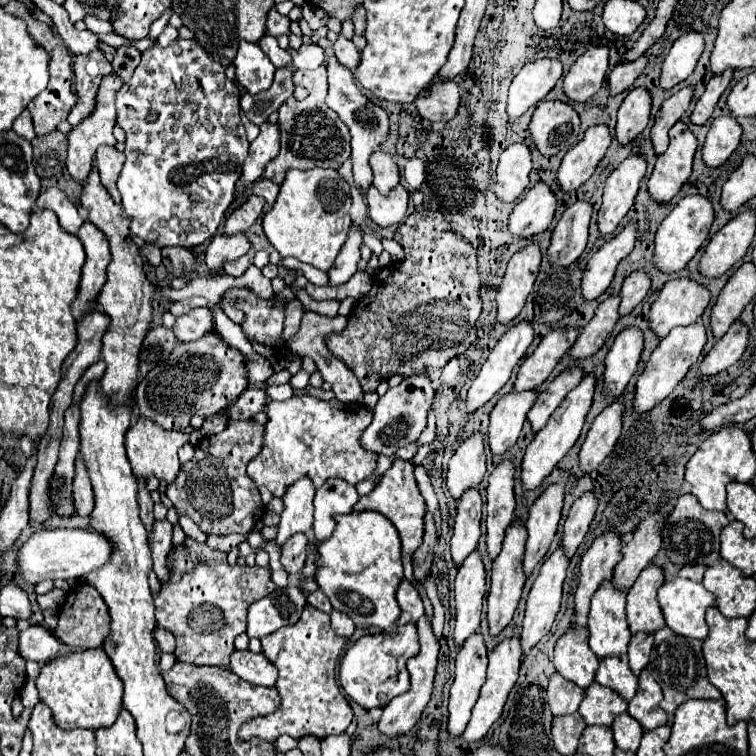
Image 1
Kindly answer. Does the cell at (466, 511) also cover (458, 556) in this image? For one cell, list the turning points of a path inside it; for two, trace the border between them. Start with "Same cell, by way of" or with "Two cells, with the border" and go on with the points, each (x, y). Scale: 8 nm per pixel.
Same cell, by way of (460, 534)

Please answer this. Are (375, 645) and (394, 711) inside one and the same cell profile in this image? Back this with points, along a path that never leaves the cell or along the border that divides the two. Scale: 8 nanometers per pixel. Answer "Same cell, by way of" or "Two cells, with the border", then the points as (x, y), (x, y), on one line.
Two cells, with the border (383, 708), (395, 696), (400, 696), (410, 690), (410, 674), (406, 663), (420, 652), (416, 623)

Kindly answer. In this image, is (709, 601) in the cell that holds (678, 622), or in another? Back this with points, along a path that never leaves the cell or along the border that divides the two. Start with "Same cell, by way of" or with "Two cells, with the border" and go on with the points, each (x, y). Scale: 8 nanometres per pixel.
Same cell, by way of (684, 610)

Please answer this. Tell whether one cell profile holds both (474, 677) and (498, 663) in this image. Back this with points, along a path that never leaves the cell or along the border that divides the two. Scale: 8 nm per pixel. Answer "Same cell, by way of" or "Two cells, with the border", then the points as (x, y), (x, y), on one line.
Two cells, with the border (463, 735), (469, 723), (473, 706), (477, 702), (481, 688), (486, 680), (488, 654)

